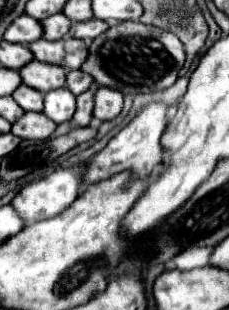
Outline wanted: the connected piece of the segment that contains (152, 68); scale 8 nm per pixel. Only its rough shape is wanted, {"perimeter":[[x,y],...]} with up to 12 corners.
{"perimeter":[[120,21],[92,41],[82,71],[120,93],[178,79],[174,33]]}

